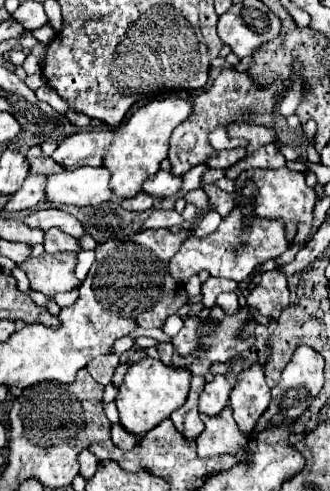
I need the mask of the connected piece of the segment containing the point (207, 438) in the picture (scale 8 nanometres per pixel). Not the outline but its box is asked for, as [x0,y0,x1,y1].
[196,407,248,457]

